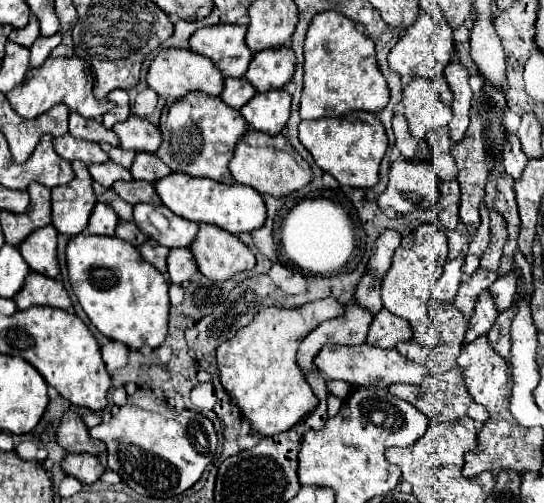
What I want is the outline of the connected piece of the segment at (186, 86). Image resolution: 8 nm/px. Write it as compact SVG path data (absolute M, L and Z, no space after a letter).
M165 48L153 58L147 72L147 84L167 102L173 102L191 90L219 96L223 90L223 76L221 76L221 70L201 54L195 54L191 50L181 50L181 48Z

